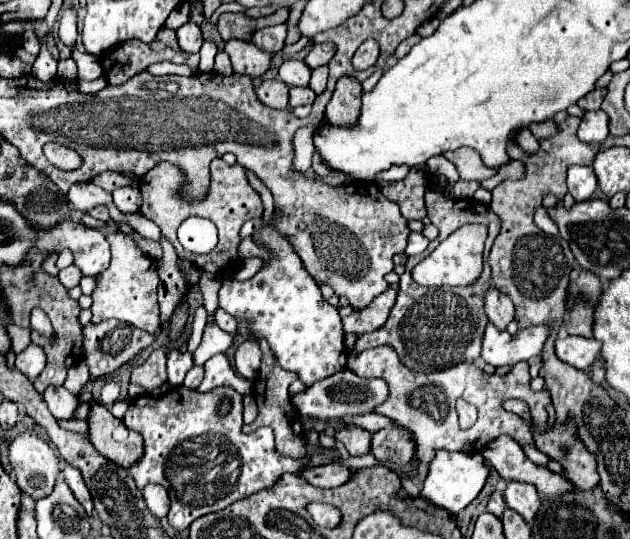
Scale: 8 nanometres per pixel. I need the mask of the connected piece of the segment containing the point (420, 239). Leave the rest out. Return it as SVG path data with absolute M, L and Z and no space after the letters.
M410 233L408 245L406 245L406 255L418 255L428 247L428 239L422 233Z

